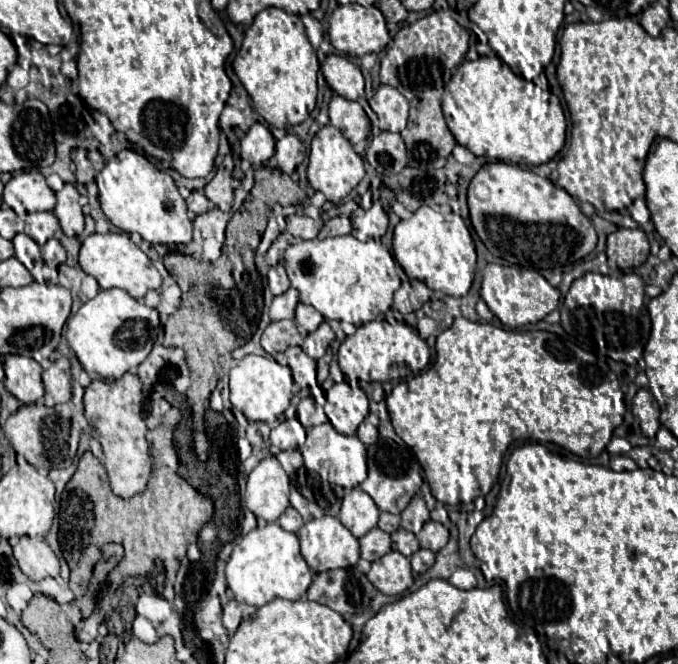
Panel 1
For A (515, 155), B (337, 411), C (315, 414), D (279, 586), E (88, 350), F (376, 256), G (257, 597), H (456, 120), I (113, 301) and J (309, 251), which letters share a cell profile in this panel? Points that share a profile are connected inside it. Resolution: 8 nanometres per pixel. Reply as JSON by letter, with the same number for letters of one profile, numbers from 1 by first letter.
{"A":1,"B":2,"C":3,"D":4,"E":5,"F":6,"G":4,"H":1,"I":5,"J":6}

